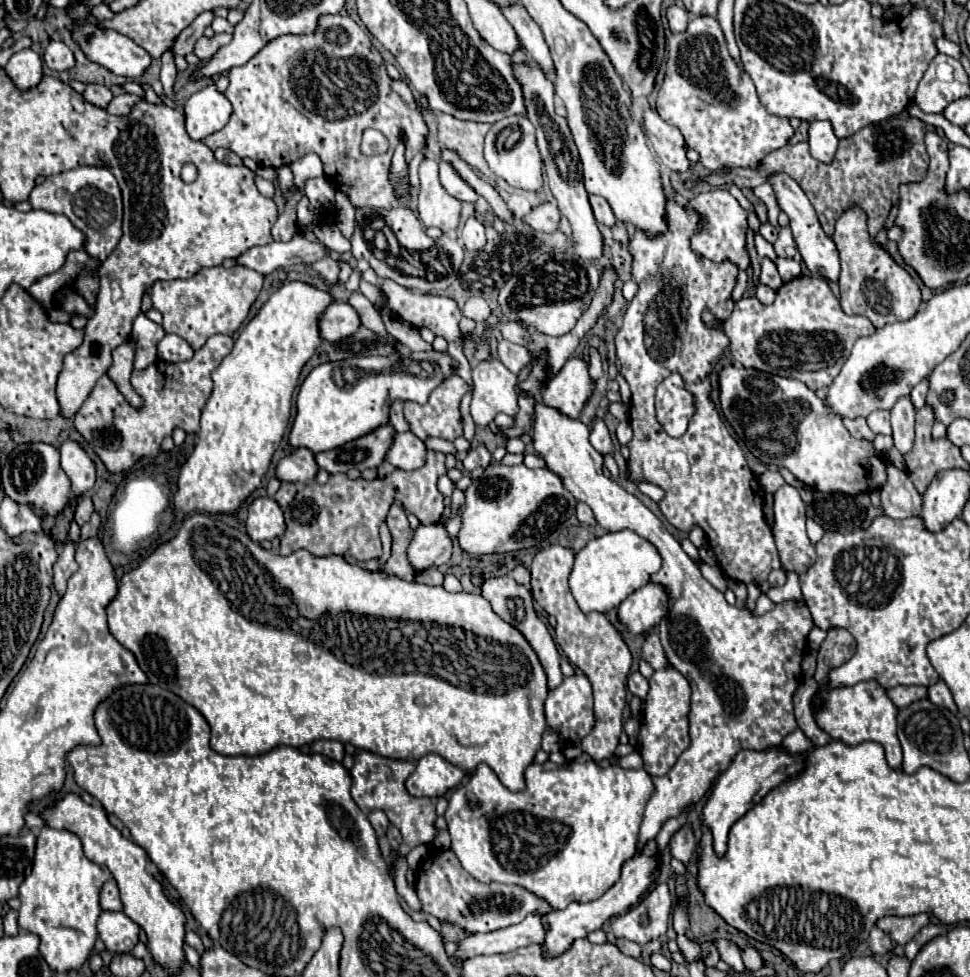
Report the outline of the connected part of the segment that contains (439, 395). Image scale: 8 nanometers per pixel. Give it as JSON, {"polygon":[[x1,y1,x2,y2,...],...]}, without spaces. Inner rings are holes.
{"polygon":[[458,374,452,378,444,380,438,388,432,390,428,402,424,406,420,404,404,404,404,416,406,422,410,424,410,432,414,432,418,438,428,440,428,438,444,438,454,442,458,436,462,436,462,414,460,414,460,400,464,394,472,390,470,384,466,384]]}

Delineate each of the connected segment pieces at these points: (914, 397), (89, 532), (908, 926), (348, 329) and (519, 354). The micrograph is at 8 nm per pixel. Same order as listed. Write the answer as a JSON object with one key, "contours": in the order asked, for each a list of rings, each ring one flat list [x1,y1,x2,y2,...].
{"contours":[[[922,380,922,382,912,390,910,400,912,400,912,404,914,404,916,410,920,410,920,408,926,406,926,390,928,390,928,380]],[[94,510,92,518,90,518,90,520,88,520,88,522,82,526,82,538,98,536,100,528,102,528,102,518,100,518,100,512,96,512,96,510]],[[916,914,908,918,898,918,898,916,884,916,876,922,882,932,886,932,896,944,906,944,914,938,914,934,928,924,928,914]],[[334,302,320,318,320,336,328,342,352,336,360,328,358,312,346,302]],[[502,340,498,344,498,358,510,372,520,374,520,370,528,364,528,350,520,344,512,344,508,340]]]}

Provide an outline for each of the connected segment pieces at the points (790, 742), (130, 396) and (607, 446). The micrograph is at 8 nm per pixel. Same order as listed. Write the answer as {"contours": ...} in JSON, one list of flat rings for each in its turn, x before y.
{"contours":[[[798,728,796,732,792,732,790,736,784,738,782,742,782,748,788,750,788,752,806,752,812,748,812,742,804,736,804,732]],[[128,338,118,348,114,348,112,352,114,364,110,366,108,376,114,380,114,384,118,384,118,390,124,394,132,408,142,408,142,398,138,396,138,392,134,392,130,384,130,374,134,370,134,354,136,354,134,338]],[[596,420,594,422,594,428,590,430,590,444,602,454,614,454,614,444,612,444,612,438,610,438,610,432,604,424,604,420]]]}

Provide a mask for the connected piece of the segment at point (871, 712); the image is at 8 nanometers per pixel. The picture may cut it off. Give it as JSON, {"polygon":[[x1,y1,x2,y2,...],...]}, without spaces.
{"polygon":[[828,682,820,684,820,690,814,696,812,702,812,714,816,724,828,732,834,740,840,740,848,746,862,744,866,740,878,742,884,746,886,760,894,770,900,770,902,766,902,748,896,736,896,714,898,708,888,698,886,690,876,682,858,682,854,686,842,686,842,688,828,688]]}

